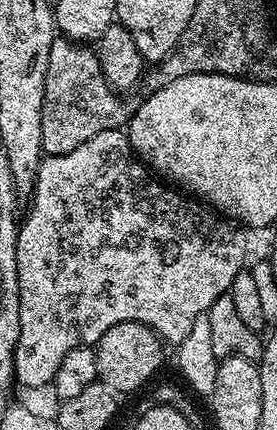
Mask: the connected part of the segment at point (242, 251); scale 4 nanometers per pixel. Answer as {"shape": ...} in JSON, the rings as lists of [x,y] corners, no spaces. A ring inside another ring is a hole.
{"shape":[[[120,129],[98,133],[98,137],[90,137],[90,141],[78,145],[78,149],[70,149],[70,153],[45,155],[40,160],[36,189],[30,200],[30,206],[32,206],[32,212],[29,213],[28,220],[25,218],[21,222],[18,233],[20,332],[16,346],[16,381],[20,385],[25,383],[28,387],[36,387],[39,383],[51,384],[52,379],[58,373],[58,367],[62,365],[62,357],[66,357],[70,349],[99,343],[106,329],[125,323],[127,319],[154,329],[165,344],[179,345],[182,341],[186,341],[186,336],[190,334],[194,321],[198,321],[200,315],[208,312],[210,305],[214,305],[218,297],[231,292],[234,277],[238,277],[238,273],[246,267],[244,258],[248,255],[248,239],[244,236],[245,228],[213,213],[207,206],[185,197],[179,190],[173,189],[167,182],[157,178],[137,158],[131,143],[128,142],[127,134]]]}

